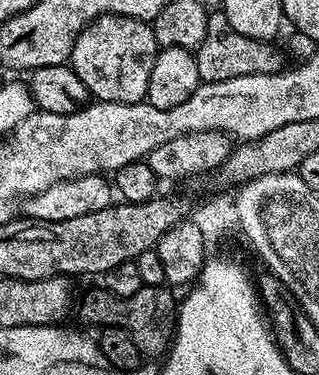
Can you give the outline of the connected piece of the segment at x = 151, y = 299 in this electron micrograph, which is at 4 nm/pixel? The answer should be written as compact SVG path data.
M167 285L140 287L134 296L129 298L116 298L110 291L97 288L93 294L88 294L80 302L80 314L96 327L120 326L140 346L141 355L163 355L167 351L172 335L176 329L177 299L172 299L173 291Z

